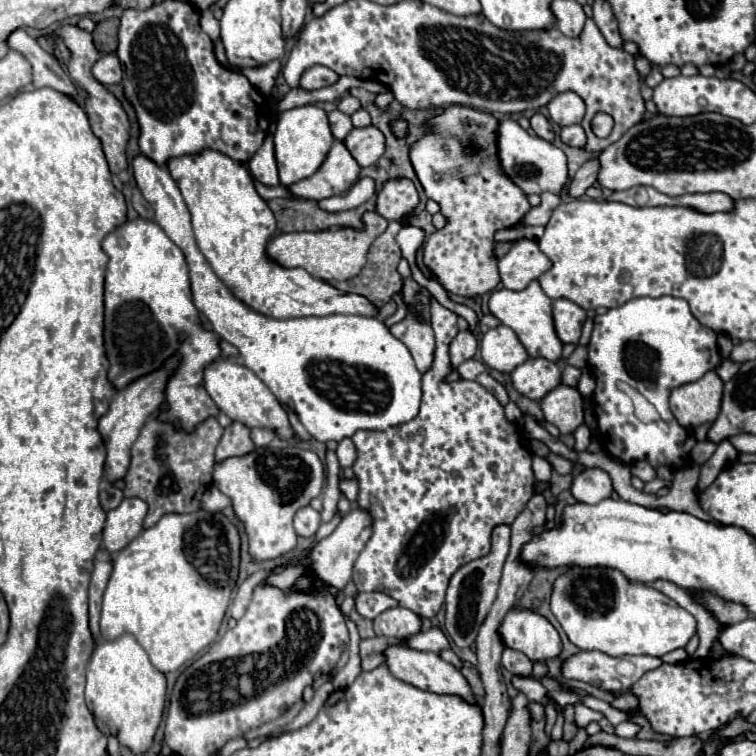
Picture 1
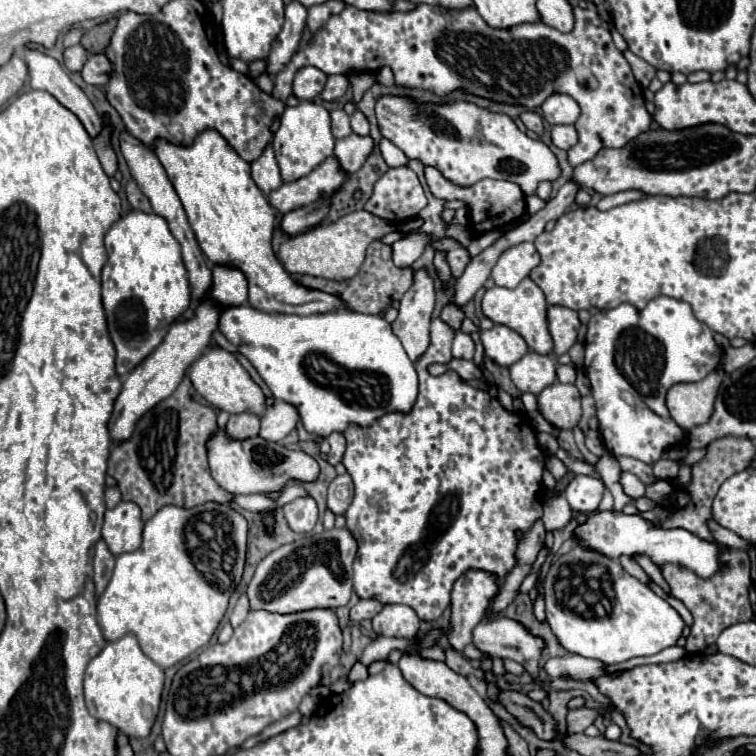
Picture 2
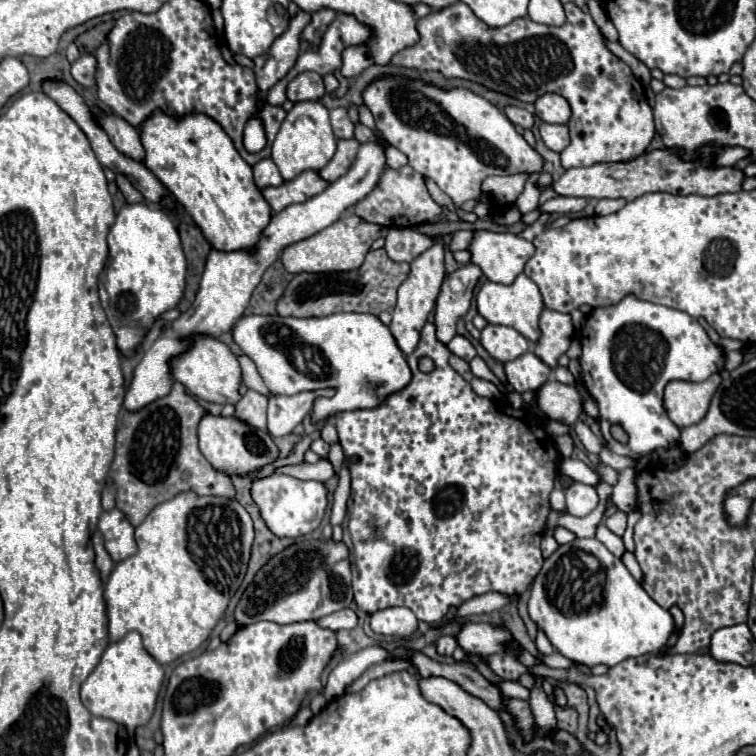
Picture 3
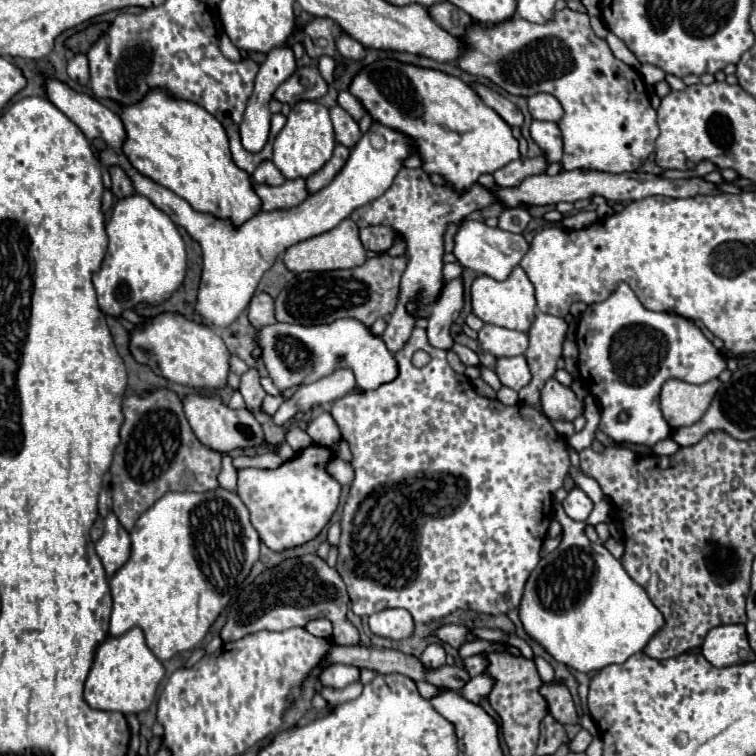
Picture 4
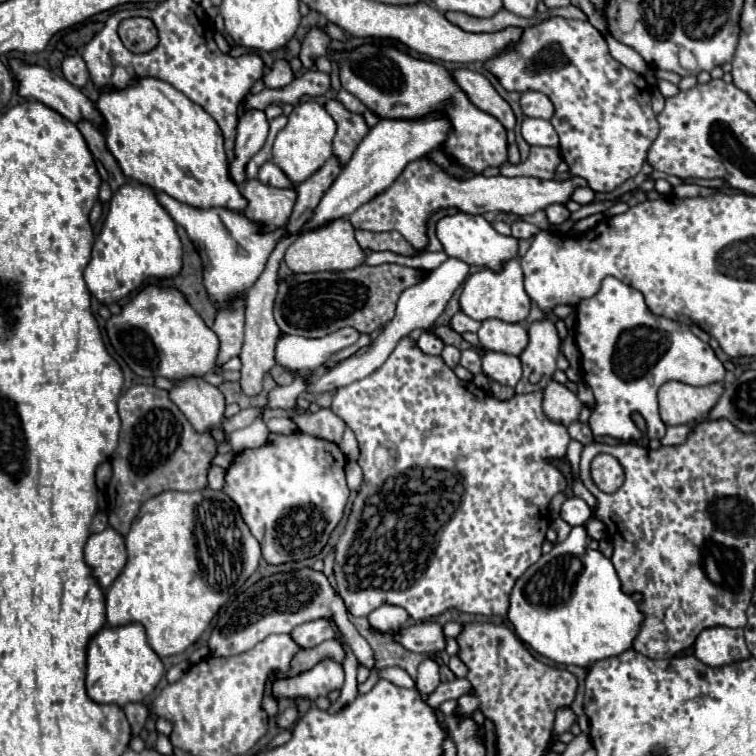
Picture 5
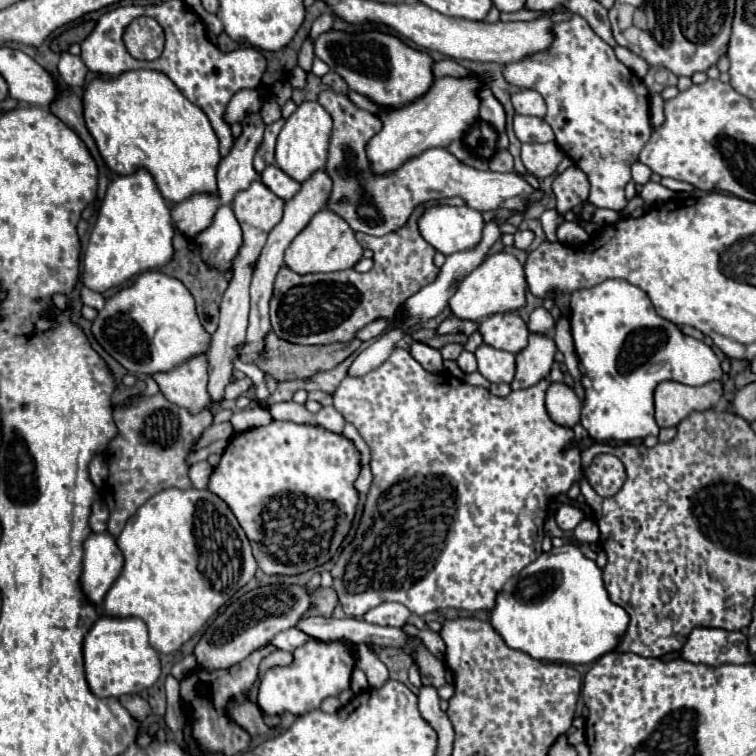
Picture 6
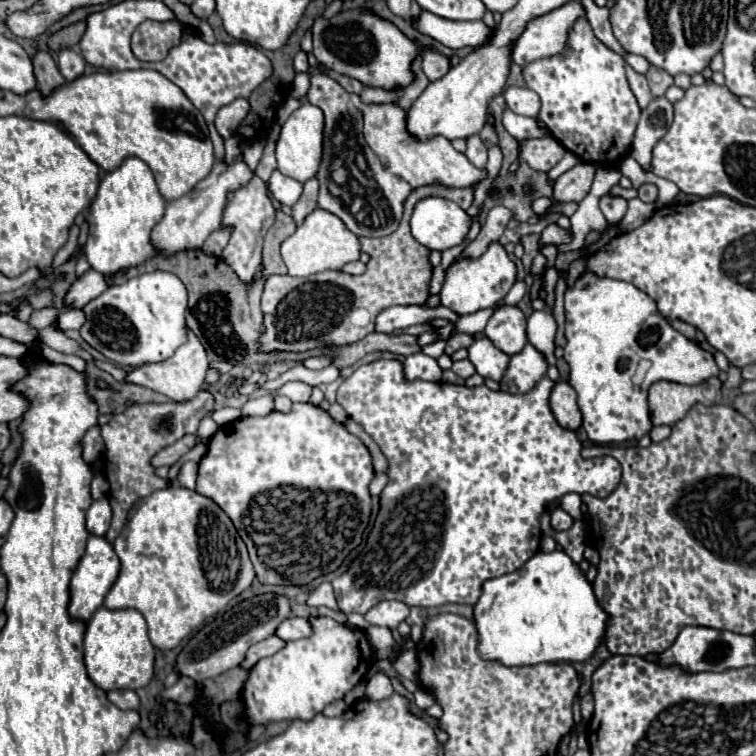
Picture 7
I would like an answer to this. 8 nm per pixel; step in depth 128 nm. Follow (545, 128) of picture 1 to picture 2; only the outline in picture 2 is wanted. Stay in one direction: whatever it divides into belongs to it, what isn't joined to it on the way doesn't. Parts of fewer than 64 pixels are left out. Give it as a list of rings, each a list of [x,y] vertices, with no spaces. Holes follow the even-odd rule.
[[[524,112],[520,118],[522,118],[522,122],[524,122],[524,126],[526,126],[528,130],[536,132],[538,136],[542,136],[544,124],[542,124],[542,116],[540,116],[540,114],[536,114],[536,112]]]

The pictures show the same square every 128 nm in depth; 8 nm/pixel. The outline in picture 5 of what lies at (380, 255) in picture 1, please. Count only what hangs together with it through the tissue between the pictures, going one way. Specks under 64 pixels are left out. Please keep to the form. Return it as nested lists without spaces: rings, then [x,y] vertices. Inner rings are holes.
[[[398,264],[382,266],[358,266],[344,272],[316,272],[316,274],[292,274],[278,286],[274,318],[282,332],[320,338],[328,332],[336,332],[344,326],[352,326],[358,332],[372,334],[380,326],[392,320],[398,296],[418,284],[422,272]]]

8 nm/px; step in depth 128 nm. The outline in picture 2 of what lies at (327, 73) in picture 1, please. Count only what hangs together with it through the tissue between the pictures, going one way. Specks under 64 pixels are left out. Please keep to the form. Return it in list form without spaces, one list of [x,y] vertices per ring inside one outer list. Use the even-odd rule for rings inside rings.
[[[306,66],[300,72],[296,72],[294,96],[300,100],[314,100],[322,92],[326,80],[328,80],[328,76],[324,72],[320,72],[318,68]]]

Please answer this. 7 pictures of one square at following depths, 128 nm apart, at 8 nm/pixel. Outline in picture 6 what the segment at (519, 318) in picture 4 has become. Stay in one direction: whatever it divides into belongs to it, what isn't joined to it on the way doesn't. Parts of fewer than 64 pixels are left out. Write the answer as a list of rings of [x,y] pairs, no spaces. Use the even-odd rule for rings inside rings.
[[[496,252],[488,256],[474,272],[470,272],[462,284],[458,286],[456,294],[450,298],[452,314],[464,320],[480,320],[498,312],[514,312],[526,306],[526,278],[522,264],[506,252]]]

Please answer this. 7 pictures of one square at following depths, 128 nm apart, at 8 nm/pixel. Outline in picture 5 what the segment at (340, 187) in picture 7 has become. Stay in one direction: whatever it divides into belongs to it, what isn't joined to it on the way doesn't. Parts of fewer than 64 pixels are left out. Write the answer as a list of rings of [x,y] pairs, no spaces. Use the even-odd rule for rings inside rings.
[[[328,100],[326,110],[338,124],[338,132],[334,136],[334,154],[340,156],[340,162],[344,164],[344,160],[352,158],[352,152],[360,140],[368,134],[368,126],[360,114],[346,110],[338,100]],[[428,158],[410,162],[404,172],[394,180],[394,184],[382,194],[374,196],[370,202],[360,206],[348,216],[354,228],[370,232],[400,232],[414,250],[426,250],[428,246],[428,220],[440,208],[458,208],[464,214],[484,214],[484,212],[512,212],[516,216],[534,214],[548,208],[550,204],[566,204],[576,188],[588,186],[580,176],[568,176],[566,180],[540,180],[540,178],[506,178],[506,176],[474,176],[474,180],[456,180],[448,176],[440,166]]]

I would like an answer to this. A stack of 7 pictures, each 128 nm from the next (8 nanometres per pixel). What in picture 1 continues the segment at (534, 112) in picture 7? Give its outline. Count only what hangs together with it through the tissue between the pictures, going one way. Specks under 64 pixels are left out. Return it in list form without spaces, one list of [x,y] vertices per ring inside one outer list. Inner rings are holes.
[[[562,92],[548,102],[548,112],[558,126],[580,124],[586,112],[586,104],[576,92]]]

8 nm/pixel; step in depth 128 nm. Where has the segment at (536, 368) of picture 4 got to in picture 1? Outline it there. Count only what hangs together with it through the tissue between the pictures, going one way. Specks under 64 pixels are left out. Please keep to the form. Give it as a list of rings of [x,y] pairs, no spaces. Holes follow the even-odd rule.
[[[568,298],[554,300],[552,308],[554,308],[554,324],[556,324],[558,338],[564,344],[568,344],[568,342],[578,344],[582,324],[586,320],[586,310]]]

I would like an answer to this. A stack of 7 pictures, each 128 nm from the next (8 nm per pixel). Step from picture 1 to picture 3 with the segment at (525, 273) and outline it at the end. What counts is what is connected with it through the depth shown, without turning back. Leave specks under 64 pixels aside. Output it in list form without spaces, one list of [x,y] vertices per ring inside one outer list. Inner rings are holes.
[[[478,230],[474,234],[474,240],[468,246],[468,250],[472,252],[472,262],[478,264],[482,268],[484,276],[496,284],[512,284],[516,280],[516,276],[522,274],[524,264],[534,256],[534,244],[524,238],[518,238],[516,234],[510,234],[510,232]]]

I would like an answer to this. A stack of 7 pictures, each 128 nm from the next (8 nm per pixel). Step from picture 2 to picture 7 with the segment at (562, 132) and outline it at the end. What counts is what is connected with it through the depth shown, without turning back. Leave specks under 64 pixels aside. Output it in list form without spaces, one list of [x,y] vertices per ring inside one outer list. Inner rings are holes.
[[[512,110],[504,112],[504,126],[516,140],[528,140],[528,138],[546,138],[548,130],[538,124],[536,118],[514,114]]]

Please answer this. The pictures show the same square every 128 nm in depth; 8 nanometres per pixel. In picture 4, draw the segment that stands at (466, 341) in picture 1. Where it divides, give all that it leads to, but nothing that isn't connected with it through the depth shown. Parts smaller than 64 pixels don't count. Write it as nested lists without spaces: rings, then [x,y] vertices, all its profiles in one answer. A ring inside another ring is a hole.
[[[454,344],[454,346],[452,346],[452,352],[458,354],[458,358],[462,360],[464,366],[478,366],[478,364],[480,364],[476,352],[472,352],[470,348],[466,348],[466,346],[462,346],[462,344]]]

